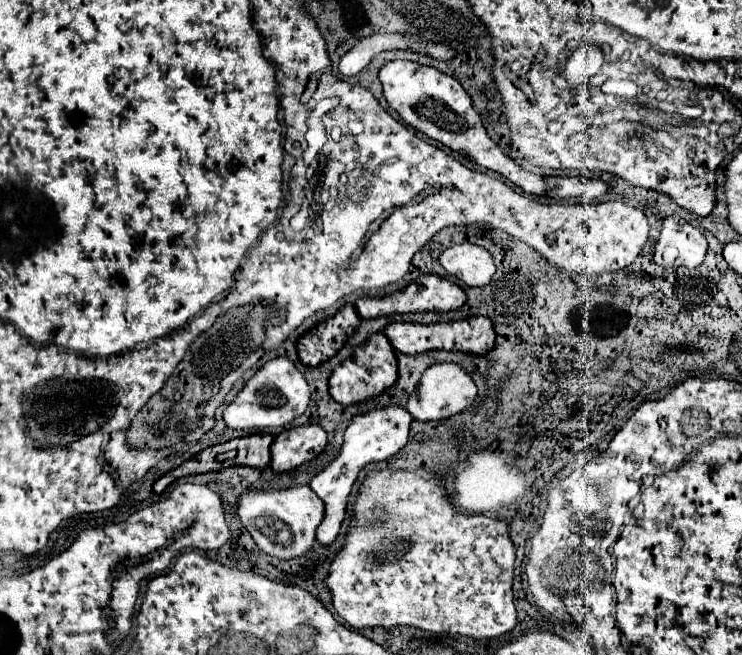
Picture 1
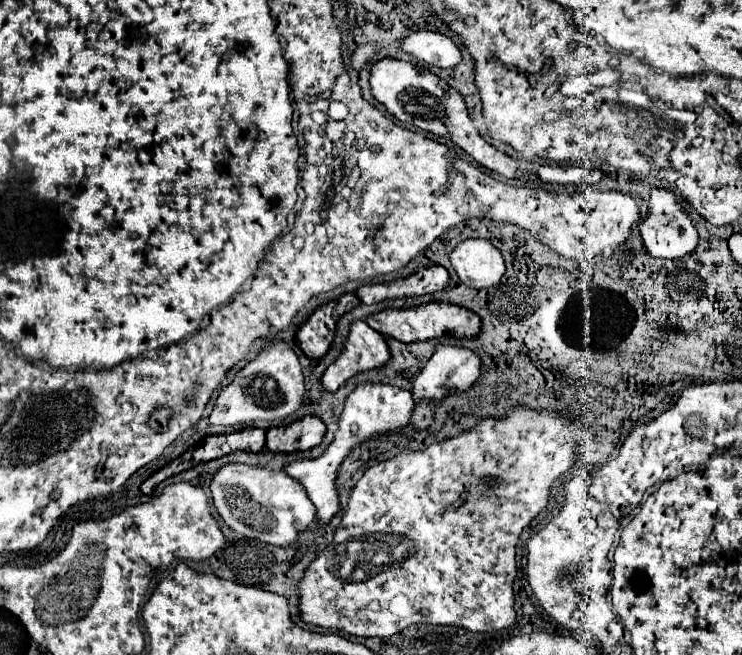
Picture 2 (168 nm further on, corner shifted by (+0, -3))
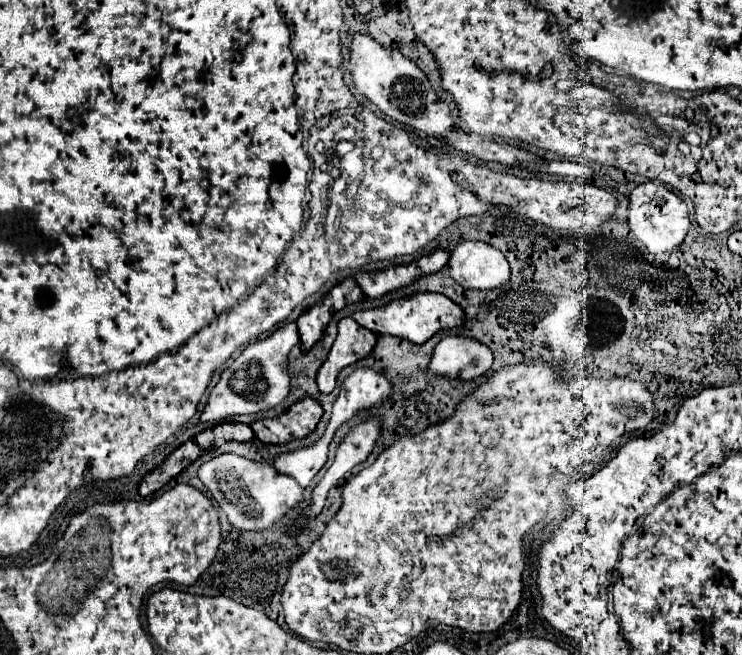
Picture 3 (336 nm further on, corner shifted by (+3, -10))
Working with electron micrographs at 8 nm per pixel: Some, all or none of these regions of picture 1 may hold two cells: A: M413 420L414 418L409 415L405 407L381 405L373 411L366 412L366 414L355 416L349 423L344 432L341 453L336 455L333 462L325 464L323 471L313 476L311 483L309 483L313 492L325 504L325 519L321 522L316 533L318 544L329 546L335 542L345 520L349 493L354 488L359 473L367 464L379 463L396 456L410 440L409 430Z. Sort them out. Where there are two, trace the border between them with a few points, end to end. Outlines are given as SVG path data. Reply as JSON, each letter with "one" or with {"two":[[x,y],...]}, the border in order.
{"A":"one"}

